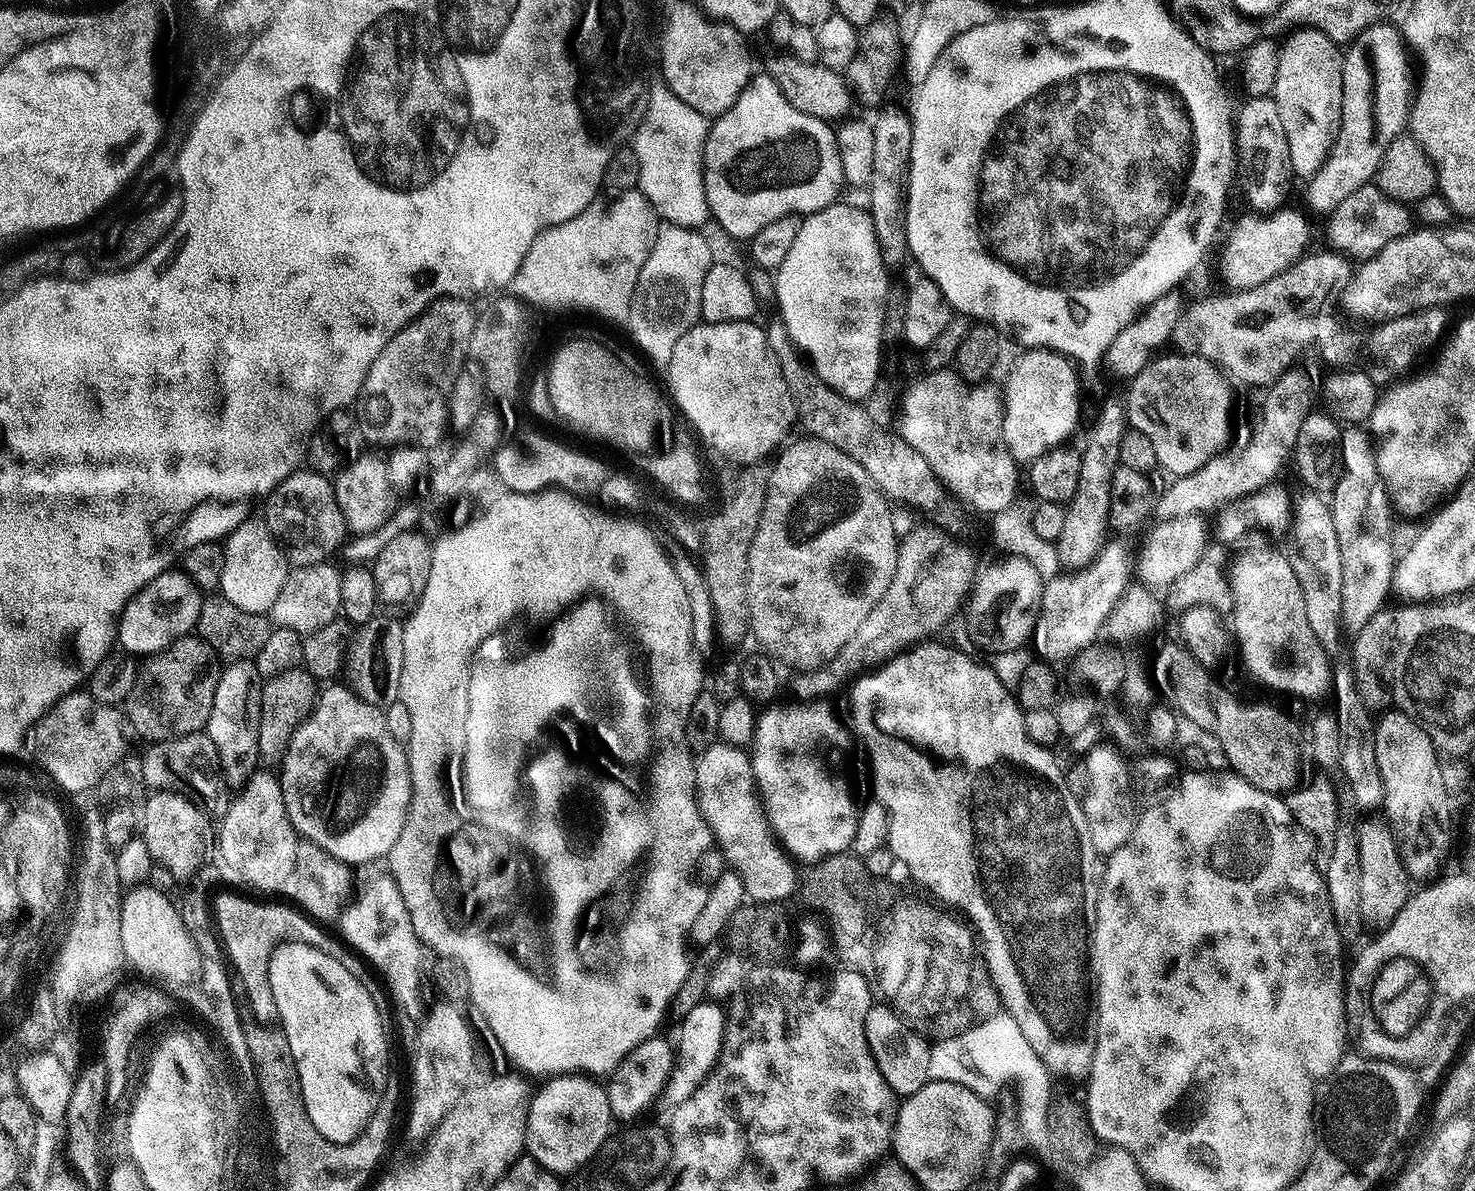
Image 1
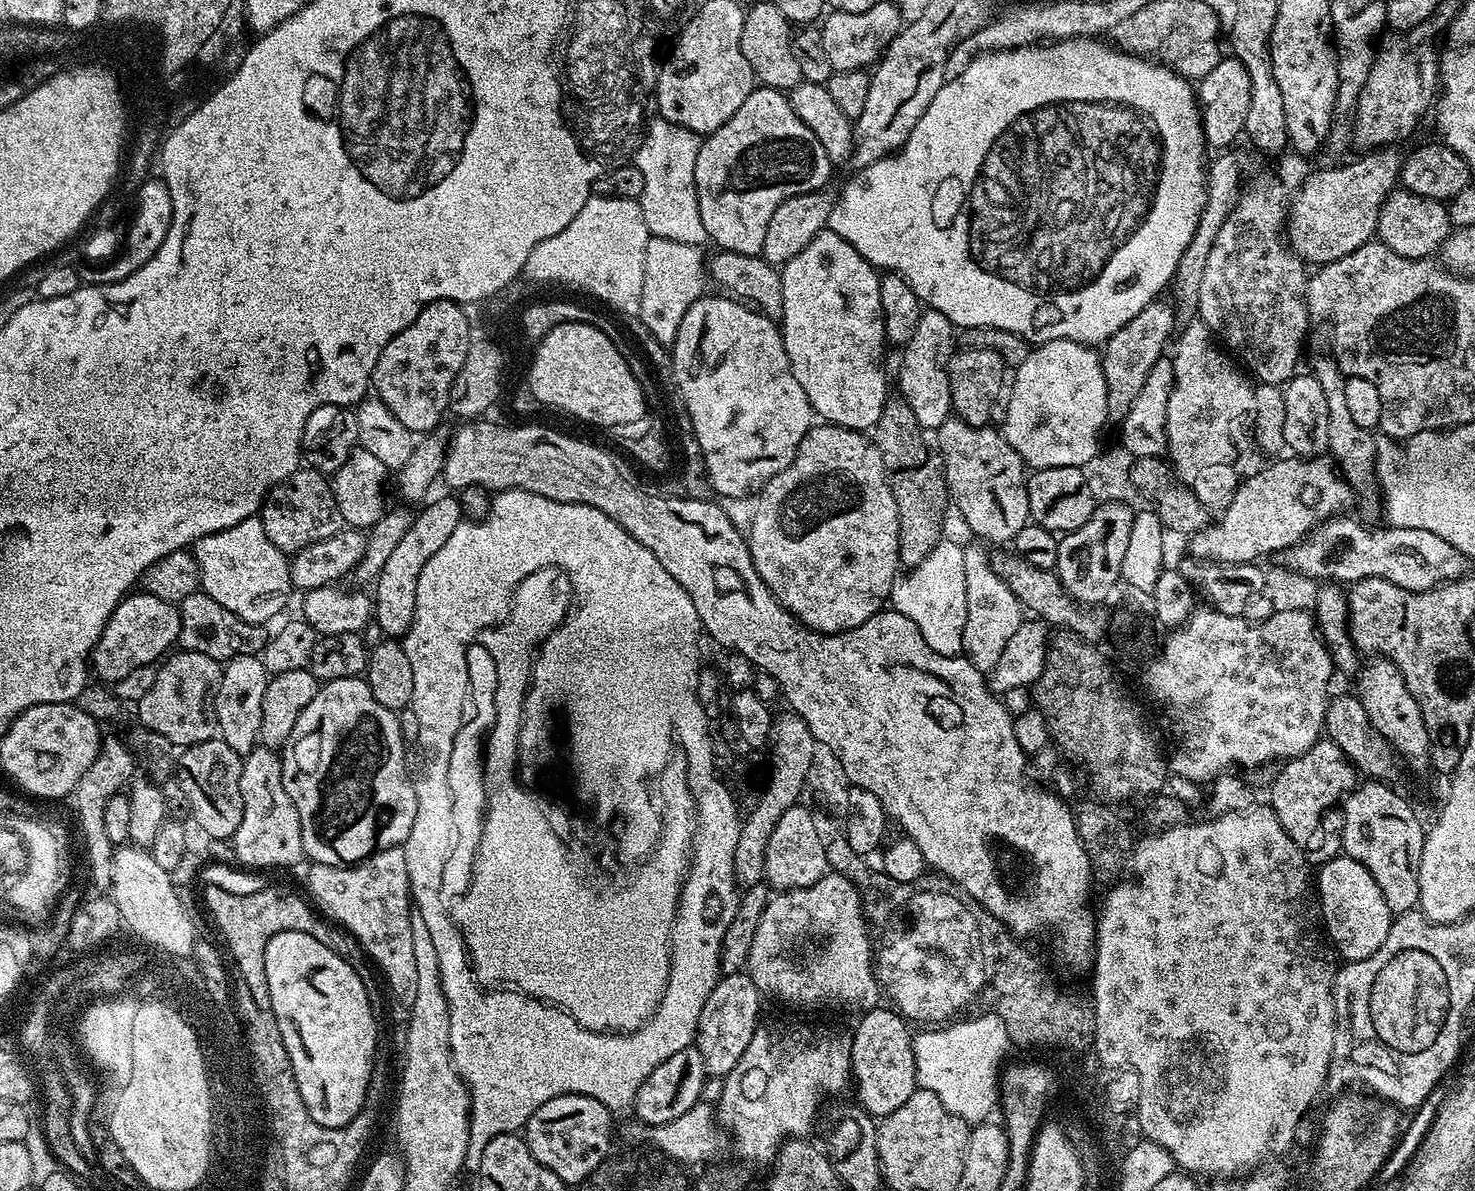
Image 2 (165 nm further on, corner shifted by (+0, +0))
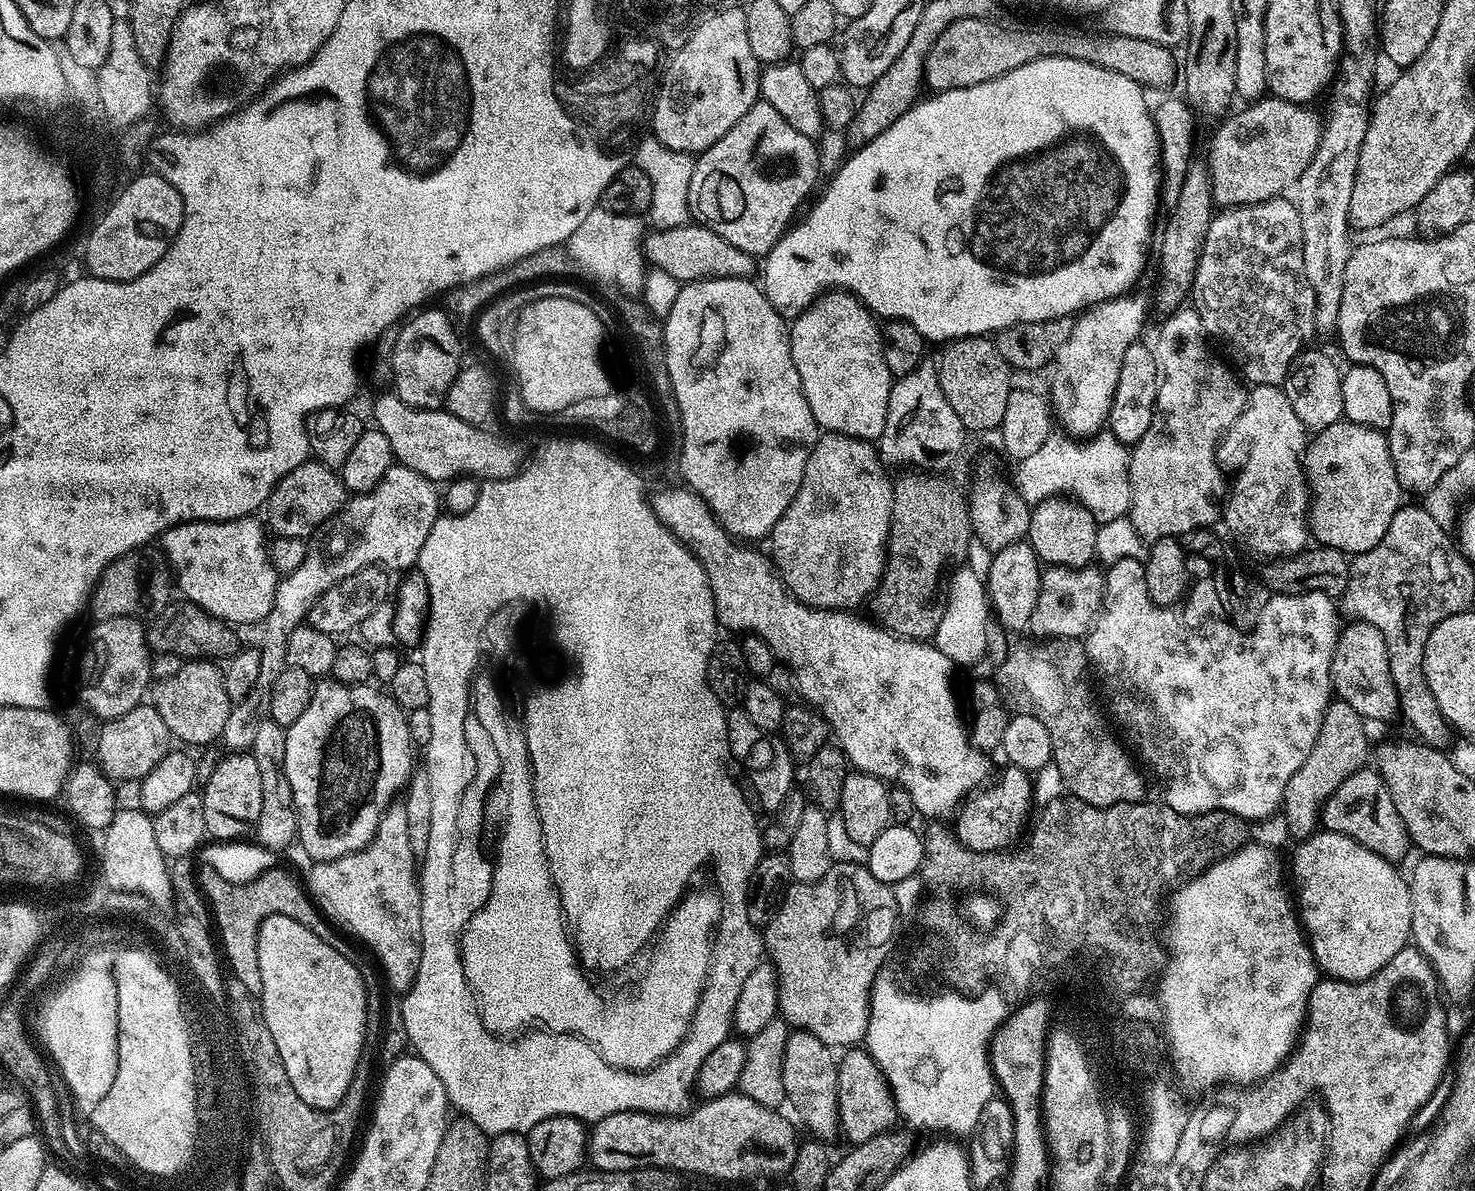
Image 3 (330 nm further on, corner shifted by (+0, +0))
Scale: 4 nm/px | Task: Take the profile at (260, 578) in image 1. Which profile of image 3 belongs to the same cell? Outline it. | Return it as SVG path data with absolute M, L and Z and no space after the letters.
M243 516L237 520L191 520L166 529L159 537L158 548L174 577L179 595L181 592L187 603L197 604L225 624L254 626L266 618L266 614L270 614L270 606L274 606L278 573L272 565L269 541L264 541L265 525L261 521L260 524L252 516Z

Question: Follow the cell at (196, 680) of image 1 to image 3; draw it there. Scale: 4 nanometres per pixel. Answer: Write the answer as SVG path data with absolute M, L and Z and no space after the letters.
M203 658L189 660L184 663L182 670L178 670L178 674L165 680L155 681L150 688L150 703L153 708L158 710L162 722L166 722L169 737L176 739L177 736L184 744L200 744L199 746L208 746L213 743L211 740L216 742L221 739L223 726L226 724L226 718L233 705L224 685L224 668L219 663Z

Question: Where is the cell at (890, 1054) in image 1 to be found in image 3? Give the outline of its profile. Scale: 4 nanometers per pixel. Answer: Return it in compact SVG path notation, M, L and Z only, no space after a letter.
M853 1046L847 1049L847 1051L845 1051L843 1055L839 1057L836 1073L838 1074L838 1090L840 1091L838 1093L838 1114L840 1115L840 1130L843 1139L846 1138L849 1140L847 1142L849 1145L855 1146L861 1144L862 1142L870 1142L870 1138L874 1138L875 1136L881 1136L883 1132L889 1131L889 1129L893 1127L891 1125L892 1123L897 1123L898 1113L896 1110L896 1100L892 1096L892 1091L890 1091L890 1089L888 1088L888 1079L884 1077L884 1075L882 1074L882 1070L874 1062L874 1058L872 1057L872 1055L870 1055L869 1052L867 1052L863 1047Z

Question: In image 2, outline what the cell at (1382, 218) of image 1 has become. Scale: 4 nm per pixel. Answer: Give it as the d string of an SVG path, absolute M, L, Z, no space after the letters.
M1407 190L1389 192L1388 199L1380 208L1380 217L1376 223L1376 236L1379 242L1389 247L1394 254L1410 260L1426 260L1439 253L1452 231L1447 203L1422 198Z

